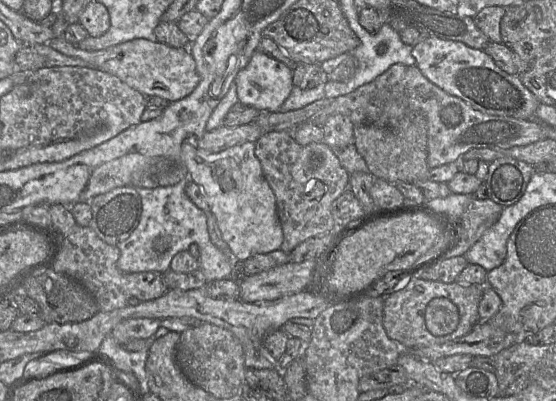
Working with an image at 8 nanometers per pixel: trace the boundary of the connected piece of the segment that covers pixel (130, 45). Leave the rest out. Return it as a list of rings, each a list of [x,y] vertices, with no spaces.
[[[54,37],[46,44],[61,54],[85,61],[89,68],[118,77],[145,96],[159,96],[170,103],[189,96],[200,81],[195,60],[188,48],[173,48],[147,39],[133,39],[97,51],[82,50],[77,45],[68,43],[64,37]]]

